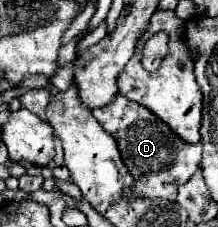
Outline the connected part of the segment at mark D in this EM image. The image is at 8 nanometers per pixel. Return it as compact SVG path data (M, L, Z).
M118 95L112 103L92 109L92 115L100 125L116 139L124 165L134 177L130 197L142 199L166 199L176 201L178 185L190 181L190 177L202 169L202 143L186 143L180 139L162 119L158 119L150 109Z

